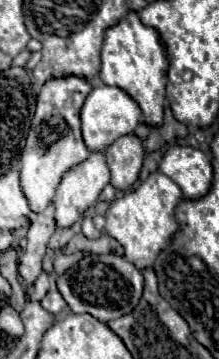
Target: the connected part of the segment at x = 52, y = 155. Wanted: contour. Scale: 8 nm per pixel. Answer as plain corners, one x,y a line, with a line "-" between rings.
69,76
69,78
57,78
49,80
39,96
37,96
37,110
31,122
31,130
27,136
25,150
21,154
21,190
25,198
29,200
29,206
33,212
43,212
55,196
55,190
63,178
63,174
75,166
79,166
83,160
89,158
89,150
83,144
81,138
81,120
79,120
79,110
91,92
93,84

